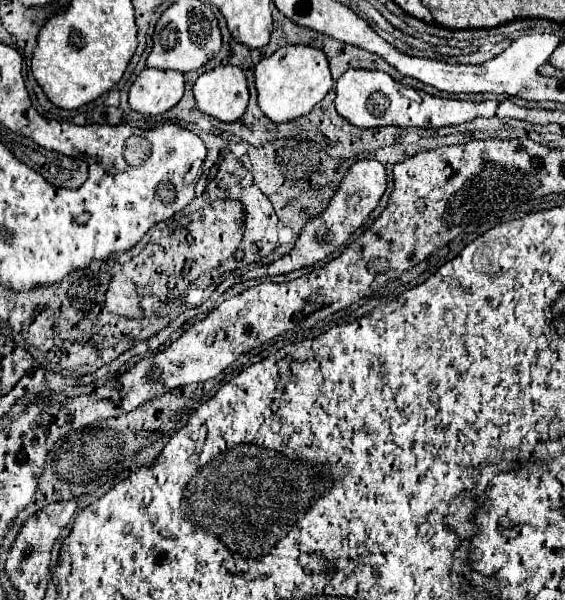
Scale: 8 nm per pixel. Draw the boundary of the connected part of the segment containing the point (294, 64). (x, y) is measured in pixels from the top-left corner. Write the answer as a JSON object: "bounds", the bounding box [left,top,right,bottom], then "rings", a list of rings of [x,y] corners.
{"bounds":[255,46,333,124],"rings":[[[283,46],[255,66],[255,86],[261,112],[275,124],[297,120],[319,104],[333,88],[325,54],[309,46]]]}

